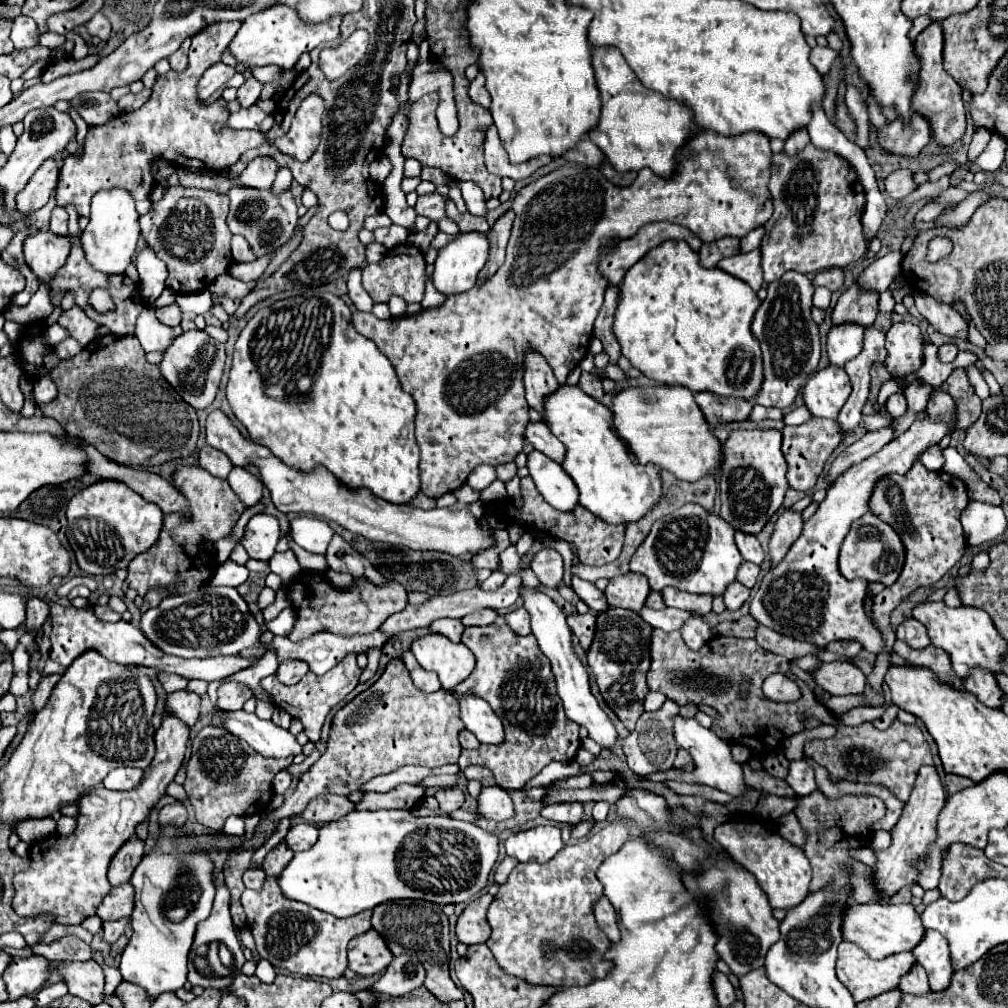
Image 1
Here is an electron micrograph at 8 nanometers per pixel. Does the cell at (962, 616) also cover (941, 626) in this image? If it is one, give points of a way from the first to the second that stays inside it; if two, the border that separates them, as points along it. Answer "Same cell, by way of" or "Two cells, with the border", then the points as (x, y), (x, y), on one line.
Same cell, by way of (951, 624)

